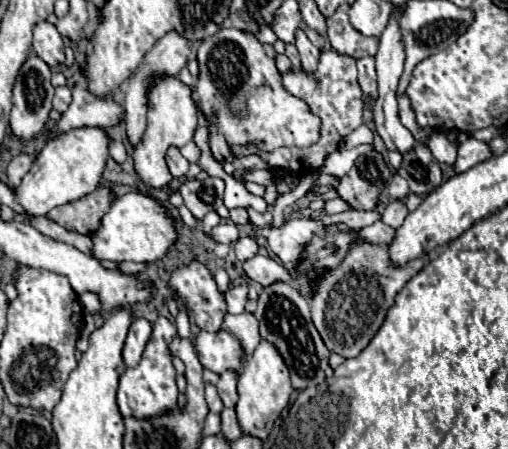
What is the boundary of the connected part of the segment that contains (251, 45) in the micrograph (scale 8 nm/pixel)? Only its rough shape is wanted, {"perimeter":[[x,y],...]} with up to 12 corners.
{"perimeter":[[251,32],[197,50],[193,98],[227,144],[319,140],[319,116],[281,86]]}

